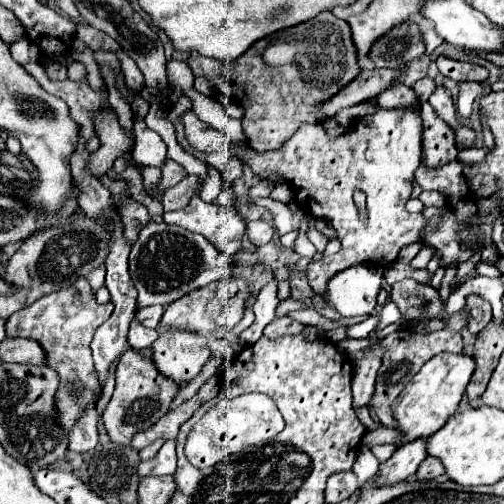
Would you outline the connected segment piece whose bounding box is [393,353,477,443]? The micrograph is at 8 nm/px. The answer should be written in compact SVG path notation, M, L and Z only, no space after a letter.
M439 353L433 359L429 359L429 363L423 365L417 377L413 377L405 385L405 389L393 403L397 429L405 433L403 443L425 437L425 435L433 435L437 429L445 425L445 421L457 411L459 401L469 385L469 379L475 373L475 367L477 363L473 361L473 357L465 353Z

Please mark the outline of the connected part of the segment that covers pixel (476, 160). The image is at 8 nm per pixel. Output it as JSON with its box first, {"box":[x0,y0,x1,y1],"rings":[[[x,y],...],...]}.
{"box":[459,147,481,165],"rings":[[[475,147],[463,149],[463,151],[459,151],[459,159],[465,165],[479,165],[481,163],[481,149],[475,149]]]}

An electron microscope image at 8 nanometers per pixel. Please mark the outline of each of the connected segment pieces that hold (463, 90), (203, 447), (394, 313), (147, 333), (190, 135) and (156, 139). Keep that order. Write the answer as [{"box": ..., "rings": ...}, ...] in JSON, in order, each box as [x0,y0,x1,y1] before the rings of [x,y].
[{"box":[459,83,483,117],"rings":[[[461,83],[459,87],[459,115],[461,117],[469,117],[472,114],[473,99],[483,97],[483,85],[481,83]]]},{"box":[185,393,283,469],"rings":[[[249,393],[241,397],[231,397],[219,401],[209,413],[205,413],[185,443],[185,455],[198,469],[214,467],[217,463],[229,459],[233,453],[243,451],[245,447],[257,445],[259,441],[271,441],[283,429],[283,417],[271,397],[263,393]]]},{"box":[377,301,401,329],"rings":[[[387,301],[387,303],[385,303],[385,307],[381,309],[381,323],[379,323],[379,327],[377,327],[377,329],[383,329],[385,325],[395,323],[395,321],[399,321],[399,319],[401,319],[401,315],[399,315],[397,305],[393,305],[393,301]]]},{"box":[129,319,157,349],"rings":[[[133,319],[131,321],[131,327],[129,327],[129,345],[133,349],[143,349],[143,347],[151,347],[153,341],[157,339],[157,335],[153,335],[153,330],[147,329],[137,321]]]},{"box":[181,109,223,153],"rings":[[[193,109],[181,115],[181,123],[185,127],[185,137],[193,149],[201,153],[215,153],[223,147],[223,133],[207,127],[207,123],[203,123]]]},{"box":[131,119,167,167],"rings":[[[135,119],[133,121],[133,133],[135,133],[135,147],[131,157],[139,163],[139,165],[155,165],[161,167],[165,157],[167,157],[167,147],[161,139],[159,133],[151,131],[145,121]]]}]

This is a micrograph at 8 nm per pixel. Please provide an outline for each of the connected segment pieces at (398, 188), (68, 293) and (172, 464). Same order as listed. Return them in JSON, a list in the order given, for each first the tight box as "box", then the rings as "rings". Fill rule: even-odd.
[{"box":[229,107,425,293],"rings":[[[401,107],[401,109],[377,109],[373,115],[361,117],[347,133],[339,135],[337,139],[329,139],[323,127],[319,127],[319,123],[303,123],[285,141],[285,145],[281,145],[281,149],[275,149],[271,153],[257,153],[255,149],[251,149],[251,145],[229,145],[229,147],[241,161],[245,161],[249,167],[253,165],[251,169],[257,171],[255,175],[259,175],[261,179],[269,179],[271,175],[281,175],[295,189],[295,201],[307,215],[325,219],[327,223],[335,227],[337,237],[341,239],[341,251],[331,257],[313,261],[307,269],[309,285],[313,287],[315,293],[323,293],[325,283],[337,271],[347,269],[357,263],[367,263],[367,261],[389,265],[397,259],[399,249],[403,245],[409,245],[421,239],[425,217],[422,213],[409,213],[405,209],[405,203],[411,197],[413,173],[421,163],[421,137],[423,137],[423,123],[421,123],[419,111],[415,107]],[[357,187],[365,191],[367,195],[367,217],[365,219],[359,215],[359,209],[353,201],[353,191]]]},{"box":[7,279,111,431],"rings":[[[79,279],[71,287],[49,293],[37,299],[33,305],[9,317],[7,337],[29,337],[29,339],[41,341],[43,349],[47,351],[47,365],[59,373],[61,383],[55,397],[57,397],[61,427],[67,431],[79,419],[83,407],[89,401],[97,401],[99,399],[97,395],[101,395],[89,345],[95,329],[103,325],[109,317],[111,317],[111,303],[99,305],[95,301],[93,289],[87,283],[87,279]]]},{"box":[139,441,177,477],"rings":[[[165,441],[163,447],[159,449],[159,453],[153,459],[143,461],[139,465],[139,477],[147,477],[147,475],[171,475],[175,471],[175,467],[177,467],[175,443],[177,441]]]}]

